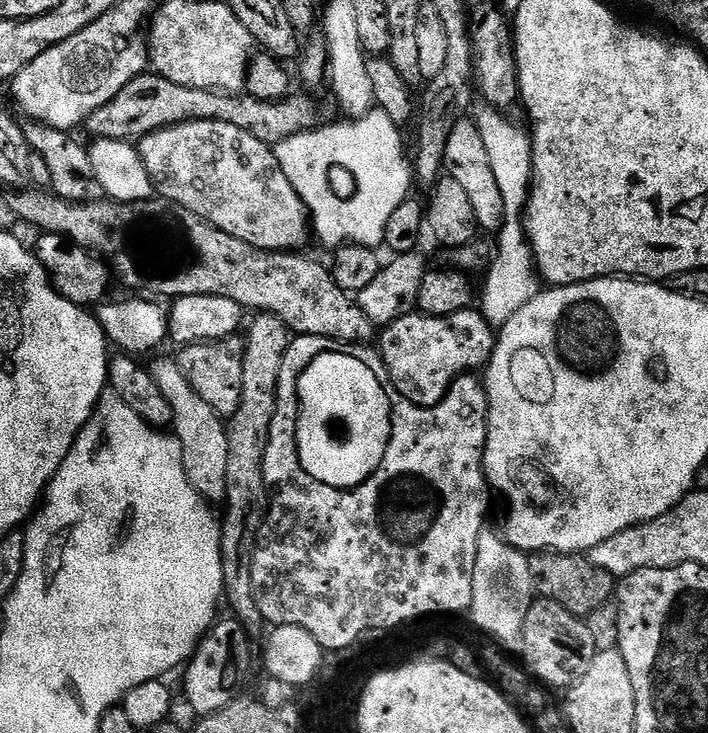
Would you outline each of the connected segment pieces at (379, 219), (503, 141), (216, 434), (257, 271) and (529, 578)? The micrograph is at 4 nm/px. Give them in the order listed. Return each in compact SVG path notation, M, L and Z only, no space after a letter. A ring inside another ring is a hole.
M372 110L368 115L360 119L349 119L348 124L328 124L317 126L311 132L299 132L294 134L294 138L286 138L282 143L275 145L274 151L278 158L278 166L282 166L282 174L286 174L286 178L290 178L290 186L294 186L294 190L298 192L298 198L302 198L302 202L308 208L311 227L314 229L314 236L321 240L329 250L335 250L345 244L361 244L367 248L379 249L384 243L384 235L386 234L386 222L390 222L390 214L394 214L394 210L398 210L398 206L402 206L402 202L409 199L408 192L414 185L414 169L410 163L410 156L404 153L404 140L401 129L394 126L394 122L390 122L390 118L386 118L386 114L379 110ZM332 168L345 168L352 175L352 180L356 183L356 193L349 200L343 200L342 197L336 196L336 192L332 189Z
M491 106L477 107L474 112L474 119L478 130L482 134L482 142L486 146L486 151L490 157L490 166L494 169L494 178L498 182L500 193L502 193L502 206L505 207L504 225L498 233L498 240L494 248L494 255L486 269L484 280L484 293L478 296L478 311L484 315L486 322L494 330L504 327L506 322L510 322L510 318L514 318L514 314L518 310L522 310L522 306L526 306L526 302L530 302L534 297L542 291L542 281L536 271L536 261L532 254L532 246L528 243L528 230L525 224L526 209L528 206L528 194L532 187L532 142L527 131L524 132L520 128L515 128L510 121L507 120L503 111L497 110Z
M171 355L164 356L150 364L150 371L154 382L162 389L166 402L170 402L172 422L171 431L182 450L182 466L190 486L205 501L216 502L224 499L224 483L226 482L226 434L225 421L202 398L198 398L198 390L190 384L186 374L176 365Z
M163 198L142 200L138 207L123 204L121 208L112 208L108 216L96 216L96 220L100 220L100 228L92 232L92 240L100 244L96 252L106 258L115 275L117 272L121 282L126 287L133 288L131 290L133 293L147 294L152 298L214 294L222 298L234 298L234 302L238 302L241 309L256 308L252 310L257 313L268 312L271 316L282 318L282 322L286 322L289 330L302 336L321 336L327 340L342 340L346 344L362 345L377 339L377 325L372 324L370 318L366 318L366 314L357 306L355 299L349 293L343 292L338 282L334 282L331 271L325 265L323 268L316 260L307 260L304 254L258 250L250 246L250 242L242 242L242 238L234 238L210 226L190 210L171 204L169 200ZM140 220L160 227L149 230L152 249L142 253L141 256L132 249L132 244L128 241L132 232L139 230Z
M486 526L479 532L468 616L476 627L496 638L496 642L503 647L519 643L526 614L536 601L536 587L529 562L530 558L525 553L513 548L497 531L492 531L491 527Z

